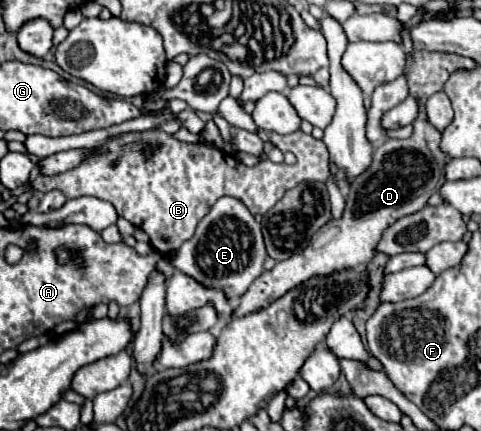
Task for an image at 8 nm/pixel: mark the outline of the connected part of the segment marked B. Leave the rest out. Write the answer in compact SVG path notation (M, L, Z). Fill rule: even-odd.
M161 129L121 133L109 137L97 147L101 155L89 155L81 167L65 171L55 177L39 175L33 189L59 189L67 199L91 195L115 205L119 217L135 227L141 227L163 257L175 255L177 247L195 235L197 223L209 213L209 207L225 195L247 203L253 215L265 215L287 189L301 181L325 181L329 177L329 153L323 141L297 131L297 163L259 161L255 167L245 167L233 155L205 143L183 143Z

